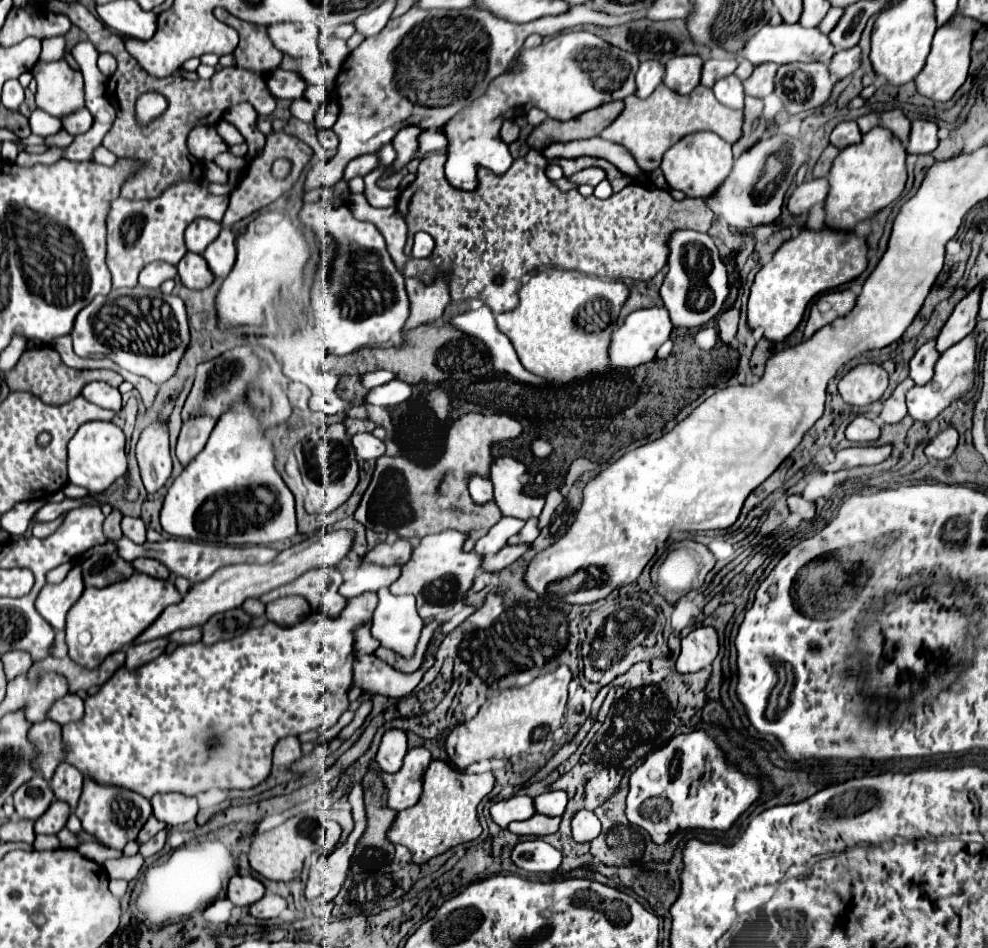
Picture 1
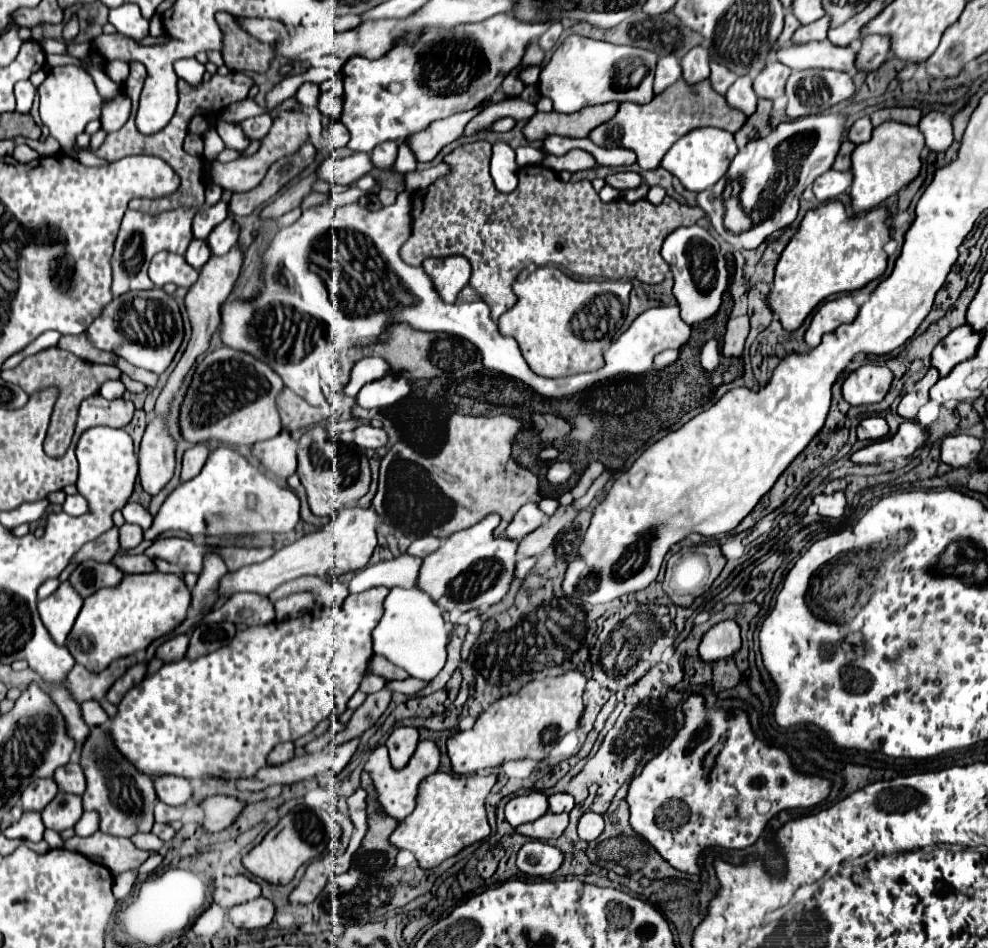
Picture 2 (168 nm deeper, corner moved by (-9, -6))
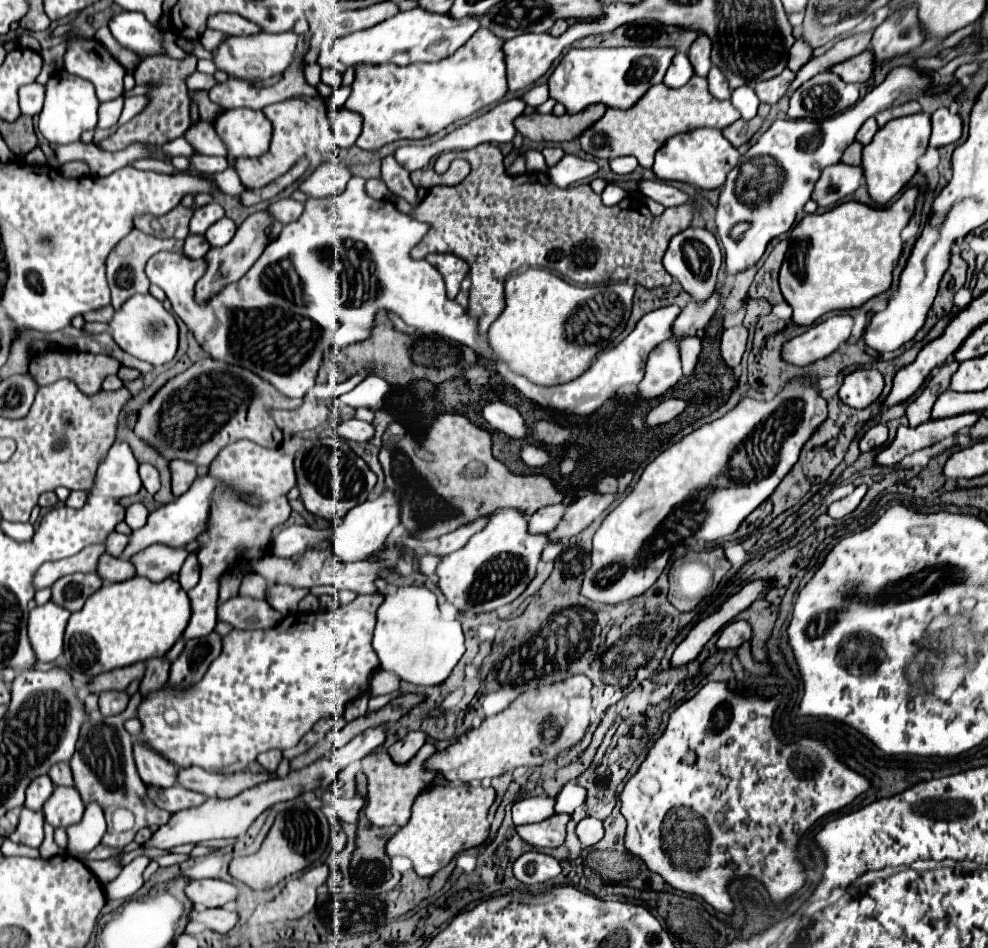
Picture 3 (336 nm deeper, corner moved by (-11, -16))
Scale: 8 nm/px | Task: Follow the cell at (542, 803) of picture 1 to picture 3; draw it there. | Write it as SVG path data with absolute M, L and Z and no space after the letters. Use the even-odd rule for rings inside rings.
M565 784L563 790L557 794L557 804L555 804L555 812L557 814L573 814L575 808L579 808L583 804L585 798L585 788L577 786L577 784Z

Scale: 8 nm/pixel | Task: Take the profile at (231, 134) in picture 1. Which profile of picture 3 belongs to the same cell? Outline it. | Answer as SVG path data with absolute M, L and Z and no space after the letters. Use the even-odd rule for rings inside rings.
M201 120L197 126L191 126L185 132L185 138L191 142L195 150L199 150L205 156L223 156L223 158L227 156L227 146L215 132L213 124L207 124Z

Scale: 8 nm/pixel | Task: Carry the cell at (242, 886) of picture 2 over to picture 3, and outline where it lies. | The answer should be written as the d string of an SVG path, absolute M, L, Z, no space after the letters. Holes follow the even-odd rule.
M191 880L185 892L199 908L221 908L239 896L239 888L223 880Z

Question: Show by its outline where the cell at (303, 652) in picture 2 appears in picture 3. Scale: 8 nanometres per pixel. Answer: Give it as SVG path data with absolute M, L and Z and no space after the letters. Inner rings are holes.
M367 594L331 612L291 614L269 630L231 630L231 634L223 638L225 648L221 656L209 666L201 682L189 688L165 684L143 698L137 708L137 718L143 726L141 742L177 768L199 766L219 774L245 772L249 764L257 760L259 752L297 746L317 720L343 714L347 702L369 690L369 678L379 668L371 638L377 624L377 608L383 600L381 594Z

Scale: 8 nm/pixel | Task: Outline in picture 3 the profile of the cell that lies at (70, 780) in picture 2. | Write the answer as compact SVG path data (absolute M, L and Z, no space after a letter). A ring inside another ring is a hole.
M57 764L55 768L51 768L51 776L49 778L53 780L55 786L69 786L69 788L75 786L69 764Z

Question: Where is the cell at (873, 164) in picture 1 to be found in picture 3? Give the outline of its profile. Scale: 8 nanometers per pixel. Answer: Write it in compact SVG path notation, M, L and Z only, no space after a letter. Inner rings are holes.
M913 114L903 116L899 120L891 120L885 124L885 128L879 128L879 132L873 136L871 144L863 148L861 168L867 182L867 192L875 204L885 206L893 196L901 192L901 188L913 178L917 172L917 160L927 150L927 140L931 132L931 118L929 114Z

